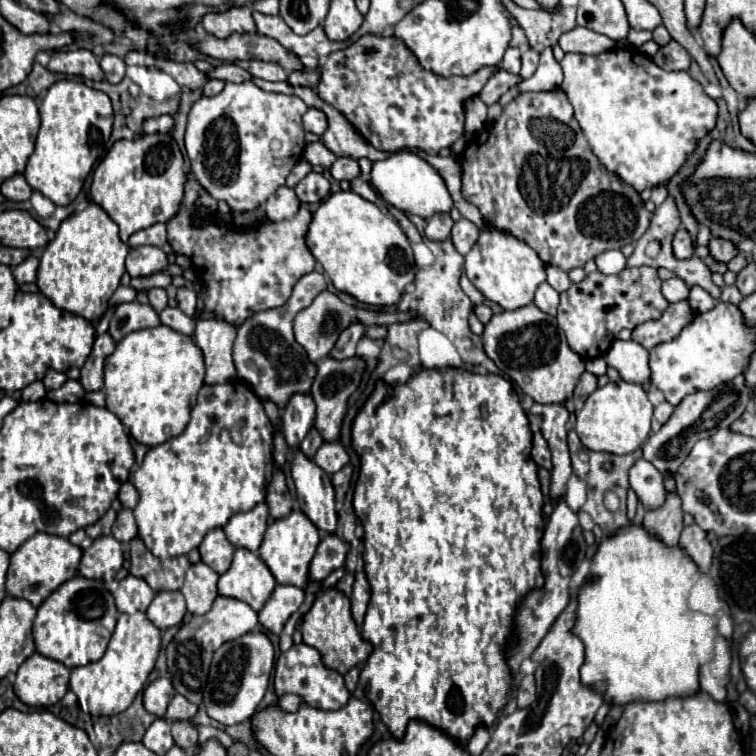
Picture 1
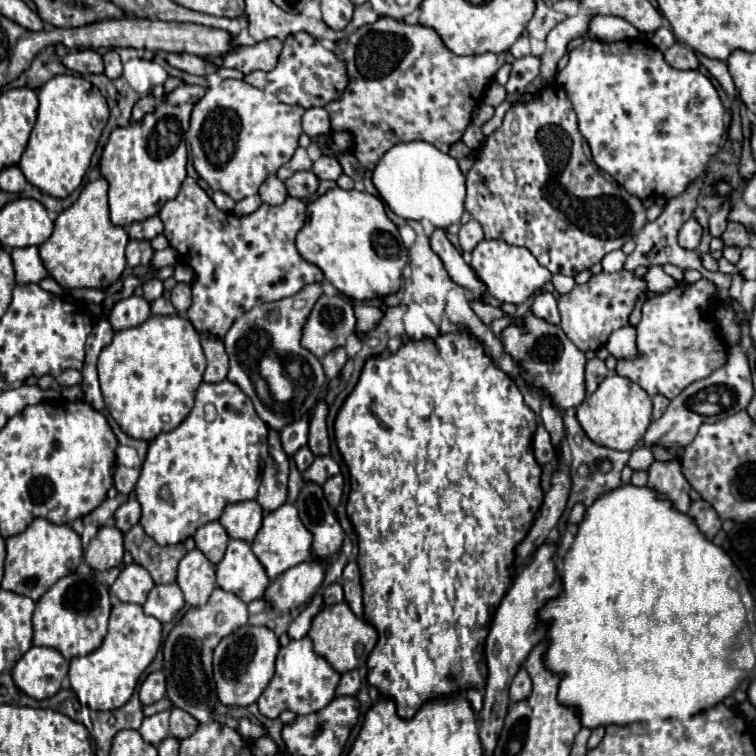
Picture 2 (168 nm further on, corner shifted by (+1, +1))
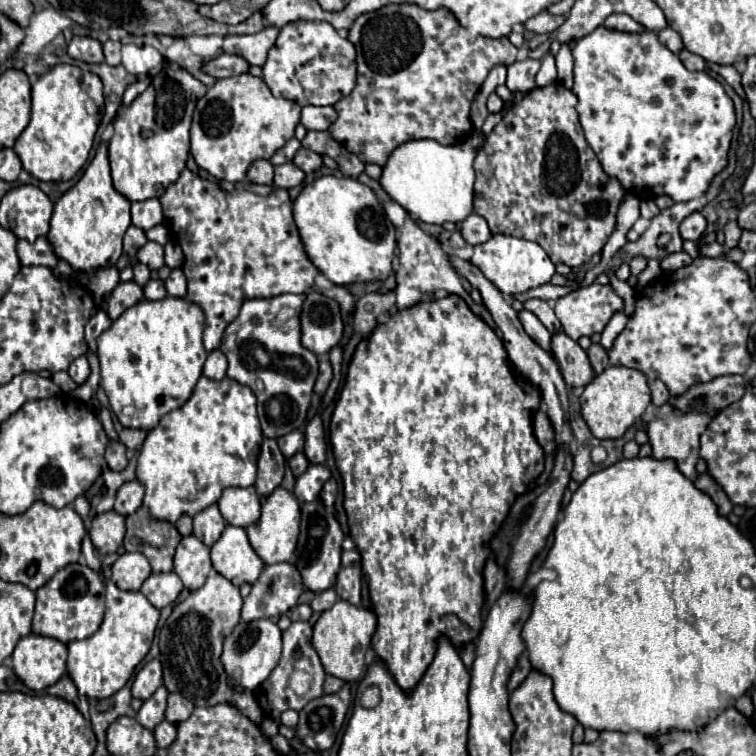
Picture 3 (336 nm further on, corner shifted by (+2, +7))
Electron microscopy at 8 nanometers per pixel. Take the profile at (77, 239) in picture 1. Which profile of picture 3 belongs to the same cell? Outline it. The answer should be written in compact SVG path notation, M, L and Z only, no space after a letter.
M101 142L79 182L55 202L51 230L47 238L53 244L55 254L61 260L67 260L75 270L91 272L97 268L115 266L115 262L123 254L123 234L131 226L129 208L131 202L113 188L107 160L107 144Z

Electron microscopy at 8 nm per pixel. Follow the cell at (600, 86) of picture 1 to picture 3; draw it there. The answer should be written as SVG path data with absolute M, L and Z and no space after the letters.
M597 26L593 32L585 34L583 38L577 40L575 48L573 48L573 58L575 58L575 84L573 84L573 94L577 96L577 112L579 112L579 120L581 126L585 130L585 138L591 146L591 150L595 152L597 160L601 162L603 170L617 178L621 182L621 186L625 190L637 192L637 198L657 198L661 194L667 194L673 198L673 202L687 202L691 198L699 198L707 192L709 184L713 182L713 178L727 166L729 160L729 146L731 146L731 138L733 138L733 128L735 128L735 110L733 110L733 100L725 94L723 86L711 78L707 72L691 72L687 70L679 56L673 54L669 48L665 48L655 32L639 32L639 34L629 34L629 32L619 32L619 30L609 30L605 26Z

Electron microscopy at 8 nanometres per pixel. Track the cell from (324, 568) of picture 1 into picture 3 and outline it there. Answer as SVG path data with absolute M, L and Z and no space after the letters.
M287 562L265 566L251 588L251 594L243 598L241 620L253 622L281 616L297 604L301 592L303 584L299 582L299 574L295 574L295 566Z

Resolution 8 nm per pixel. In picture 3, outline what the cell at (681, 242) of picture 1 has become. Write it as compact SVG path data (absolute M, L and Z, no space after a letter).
M693 212L681 222L681 238L697 242L703 236L705 226L707 226L707 220L699 212Z

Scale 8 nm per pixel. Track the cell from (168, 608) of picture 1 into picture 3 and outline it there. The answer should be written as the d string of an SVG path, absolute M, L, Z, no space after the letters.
M153 572L141 586L141 592L155 608L165 608L167 604L175 602L183 584L175 572Z

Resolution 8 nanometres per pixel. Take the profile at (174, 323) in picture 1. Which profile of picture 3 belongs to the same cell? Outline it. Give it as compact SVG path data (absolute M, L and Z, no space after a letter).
M151 278L145 286L143 286L143 294L147 300L161 300L167 296L167 290L165 290L165 284L163 280L159 278Z

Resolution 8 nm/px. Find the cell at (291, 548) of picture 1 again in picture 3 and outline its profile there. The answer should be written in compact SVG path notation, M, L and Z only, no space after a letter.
M275 488L263 502L261 506L261 518L247 526L247 536L253 546L253 550L259 554L259 558L265 564L277 564L277 562L287 562L291 554L295 552L297 546L297 536L299 536L299 520L301 520L301 510L297 498L287 492L285 488Z

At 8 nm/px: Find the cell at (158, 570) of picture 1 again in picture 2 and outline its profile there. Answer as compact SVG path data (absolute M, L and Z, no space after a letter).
M136 524L124 534L124 546L134 556L134 562L144 566L156 584L176 582L178 562L186 556L184 544L158 546L142 528Z

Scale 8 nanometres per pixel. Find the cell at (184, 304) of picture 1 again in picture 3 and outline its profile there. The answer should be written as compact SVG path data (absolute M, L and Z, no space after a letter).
M175 268L171 272L171 276L165 280L165 288L167 288L167 294L175 298L183 298L187 294L187 278L181 268Z

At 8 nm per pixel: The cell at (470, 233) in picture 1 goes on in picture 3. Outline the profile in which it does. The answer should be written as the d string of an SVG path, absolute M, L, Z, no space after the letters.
M475 212L469 214L467 220L463 220L461 234L463 234L465 242L469 242L473 246L475 244L483 244L483 242L487 242L493 236L491 230L489 230L489 226L487 226L487 220L483 216L475 214Z

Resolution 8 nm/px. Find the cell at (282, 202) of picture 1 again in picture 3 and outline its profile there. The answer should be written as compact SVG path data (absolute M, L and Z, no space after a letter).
M255 160L247 170L247 178L253 184L273 184L271 182L271 178L273 178L271 162L269 160Z

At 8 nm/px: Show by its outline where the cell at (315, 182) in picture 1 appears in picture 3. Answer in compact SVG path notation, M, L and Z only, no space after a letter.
M287 162L287 164L281 164L281 166L275 166L275 176L273 176L273 184L277 188L293 188L293 186L299 186L305 178L305 174L293 164L293 162Z

